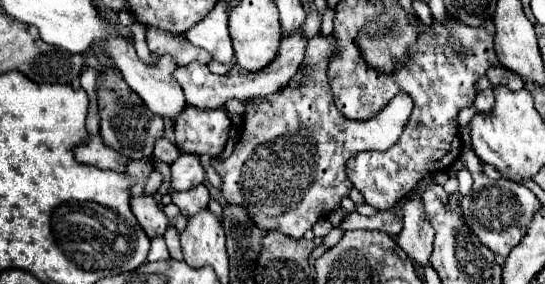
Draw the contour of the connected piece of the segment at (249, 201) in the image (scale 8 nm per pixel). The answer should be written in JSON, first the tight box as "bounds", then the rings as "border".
{"bounds":[211,31,413,239],"border":[[[321,31],[309,39],[305,59],[283,91],[263,97],[263,101],[245,101],[245,113],[243,113],[243,129],[241,137],[233,149],[233,153],[225,159],[211,159],[213,169],[223,179],[221,195],[227,203],[243,205],[243,209],[251,215],[251,219],[267,231],[281,231],[293,239],[301,239],[307,229],[311,229],[321,217],[329,215],[331,211],[341,207],[341,199],[349,195],[351,181],[345,173],[345,163],[351,155],[357,155],[361,151],[387,151],[403,133],[403,127],[409,121],[409,115],[413,111],[413,101],[409,95],[399,93],[391,99],[391,103],[375,115],[371,121],[351,121],[345,115],[339,113],[339,109],[333,103],[329,79],[327,79],[327,67],[331,59],[337,53],[335,37],[323,35]]]}

